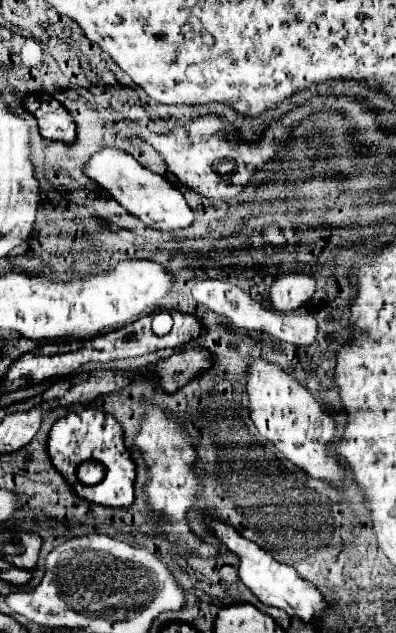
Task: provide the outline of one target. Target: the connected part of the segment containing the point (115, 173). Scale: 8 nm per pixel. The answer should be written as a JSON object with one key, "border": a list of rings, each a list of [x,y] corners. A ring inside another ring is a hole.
{"border":[[[103,148],[95,152],[85,162],[85,174],[91,178],[97,186],[107,190],[123,208],[127,208],[131,214],[141,218],[145,224],[157,228],[157,230],[179,230],[187,228],[193,222],[193,212],[187,206],[181,190],[173,186],[165,176],[159,176],[147,168],[143,168],[131,154],[117,150],[117,148]]]}

